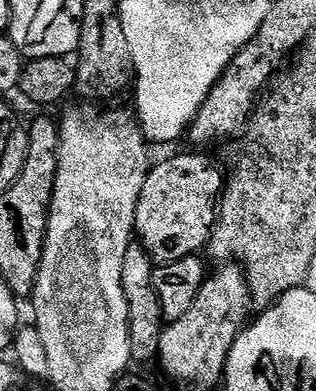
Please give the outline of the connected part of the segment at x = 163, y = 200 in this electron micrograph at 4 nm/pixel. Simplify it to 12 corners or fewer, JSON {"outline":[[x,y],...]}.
{"outline":[[204,153],[150,169],[136,241],[154,263],[208,247],[223,174]]}

